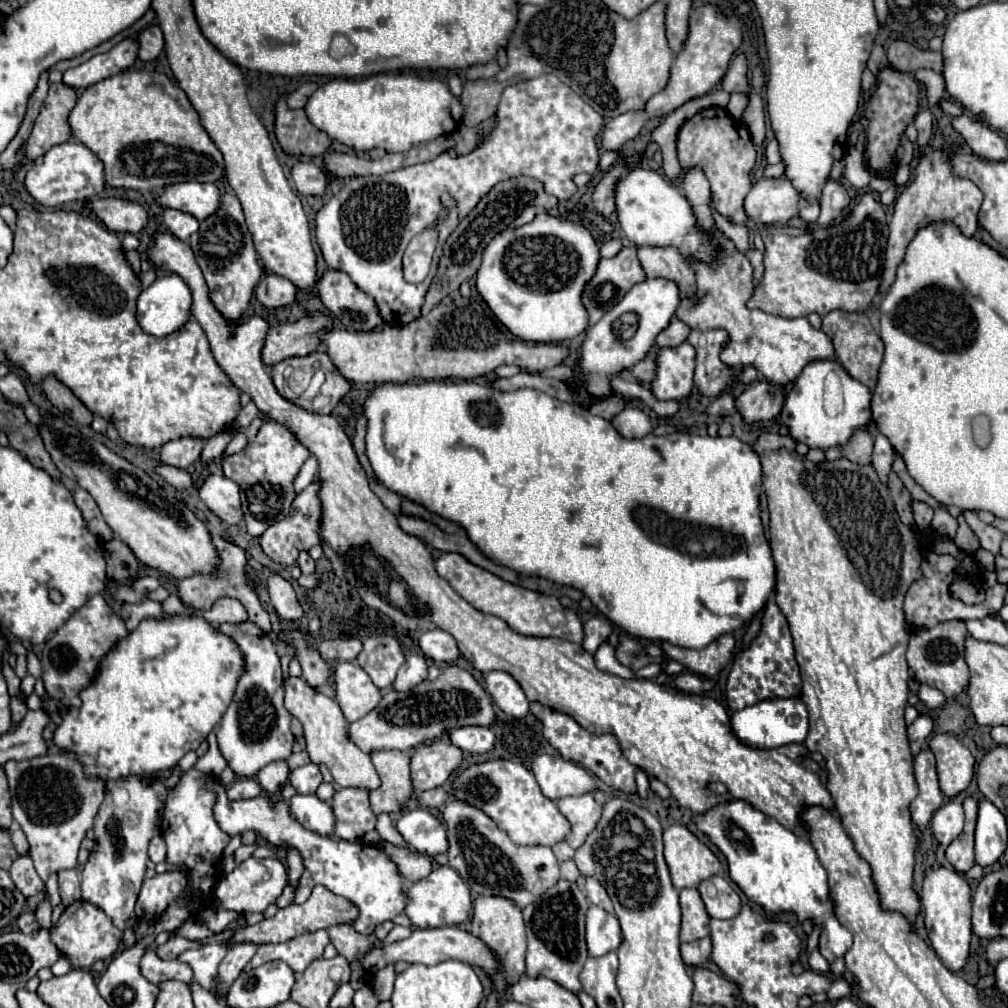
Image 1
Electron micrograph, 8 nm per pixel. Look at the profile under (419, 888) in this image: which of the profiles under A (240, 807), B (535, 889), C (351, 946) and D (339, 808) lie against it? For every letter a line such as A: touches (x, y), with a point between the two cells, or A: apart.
A: touches (406, 899)
B: touches (461, 879)
C: apart
D: apart

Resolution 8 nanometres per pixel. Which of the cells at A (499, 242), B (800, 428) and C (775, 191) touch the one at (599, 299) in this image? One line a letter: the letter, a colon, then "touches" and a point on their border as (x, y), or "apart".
A: touches (584, 289)
B: apart
C: apart

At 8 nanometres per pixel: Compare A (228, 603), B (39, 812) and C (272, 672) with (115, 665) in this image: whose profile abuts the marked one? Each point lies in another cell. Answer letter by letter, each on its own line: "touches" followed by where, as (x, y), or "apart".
A: touches (207, 620)
B: touches (82, 767)
C: touches (242, 671)

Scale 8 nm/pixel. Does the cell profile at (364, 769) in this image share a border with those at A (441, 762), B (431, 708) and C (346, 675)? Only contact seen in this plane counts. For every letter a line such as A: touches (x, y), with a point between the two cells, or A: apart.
A: apart
B: touches (355, 743)
C: touches (341, 711)

